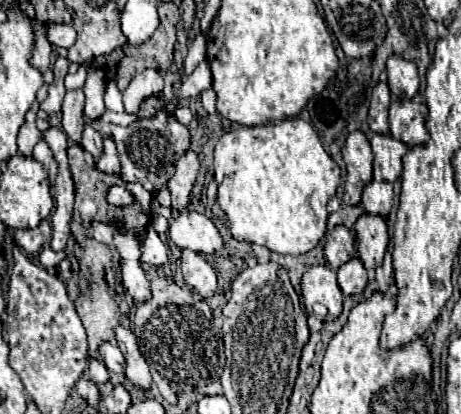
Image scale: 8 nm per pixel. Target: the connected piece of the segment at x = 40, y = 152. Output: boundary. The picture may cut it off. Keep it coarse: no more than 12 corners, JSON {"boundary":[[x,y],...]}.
{"boundary":[[46,141],[34,147],[32,155],[48,171],[50,185],[56,181],[58,165]]}

